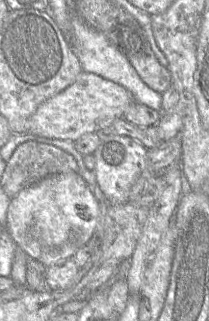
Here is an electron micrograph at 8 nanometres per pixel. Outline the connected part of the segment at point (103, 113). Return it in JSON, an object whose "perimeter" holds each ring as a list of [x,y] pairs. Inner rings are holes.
{"perimeter":[[[82,71],[71,85],[37,108],[29,119],[28,133],[45,138],[76,141],[85,134],[102,131],[115,119],[123,117],[133,101],[130,92],[123,86],[94,73]]]}

